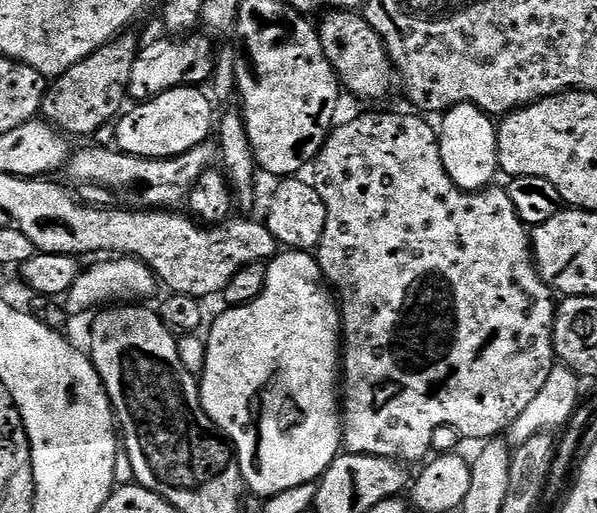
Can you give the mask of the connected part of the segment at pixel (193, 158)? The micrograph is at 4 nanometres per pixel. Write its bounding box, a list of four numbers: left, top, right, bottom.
[65,143,217,210]

